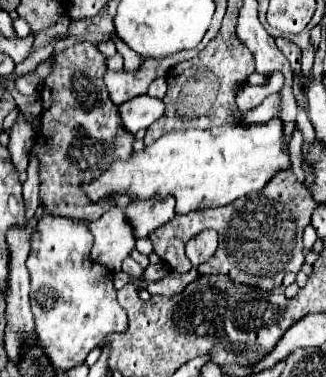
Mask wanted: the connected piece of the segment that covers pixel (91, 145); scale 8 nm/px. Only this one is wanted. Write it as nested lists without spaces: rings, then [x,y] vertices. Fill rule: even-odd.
[[[80,42],[76,46],[70,46],[66,48],[64,52],[60,52],[56,58],[54,58],[54,72],[44,80],[42,84],[42,90],[40,90],[40,100],[42,100],[42,142],[38,138],[38,142],[34,144],[32,152],[38,154],[40,158],[40,200],[44,202],[46,206],[46,214],[54,214],[54,216],[68,216],[68,218],[86,218],[86,220],[96,220],[98,216],[102,216],[102,212],[110,210],[116,206],[116,200],[102,200],[102,204],[90,204],[90,200],[86,200],[86,192],[82,192],[82,184],[90,182],[90,180],[96,180],[102,172],[106,172],[106,168],[110,168],[110,164],[114,164],[114,160],[126,160],[126,156],[130,156],[130,152],[134,150],[132,144],[134,144],[134,134],[126,132],[126,128],[122,128],[122,122],[120,122],[120,116],[118,116],[118,106],[110,100],[108,92],[106,92],[106,84],[104,84],[104,74],[106,74],[108,66],[106,66],[106,56],[90,42]]]

